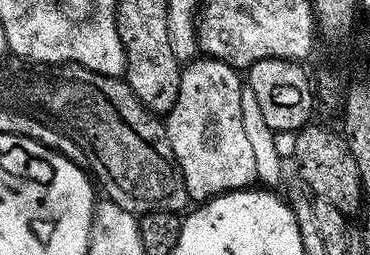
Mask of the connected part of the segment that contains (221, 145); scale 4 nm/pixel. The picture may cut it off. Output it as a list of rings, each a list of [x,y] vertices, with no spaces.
[[[210,56],[194,58],[181,69],[179,98],[167,114],[165,129],[179,170],[183,170],[190,201],[204,202],[225,192],[240,192],[257,180],[254,151],[243,127],[242,87],[238,69]]]

